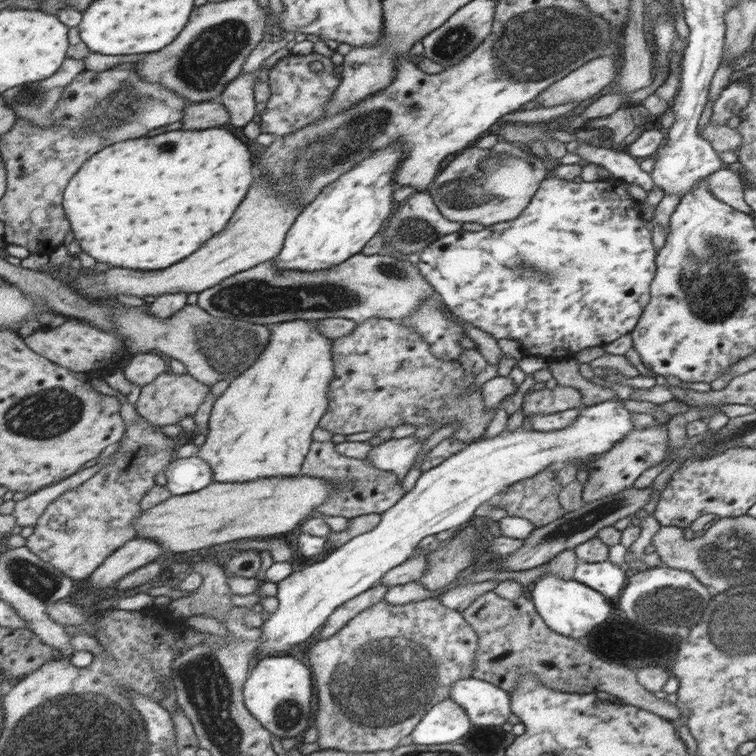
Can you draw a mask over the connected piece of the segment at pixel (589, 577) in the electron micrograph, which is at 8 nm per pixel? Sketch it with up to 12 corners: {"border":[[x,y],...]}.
{"border":[[608,560],[577,565],[572,579],[617,597],[625,571]]}

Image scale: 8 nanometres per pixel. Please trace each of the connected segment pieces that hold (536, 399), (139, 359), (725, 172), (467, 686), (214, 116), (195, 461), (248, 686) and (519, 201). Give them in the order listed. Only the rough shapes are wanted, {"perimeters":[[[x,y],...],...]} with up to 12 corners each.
{"perimeters":[[[555,385],[525,393],[521,426],[528,418],[583,406],[576,388]],[[156,352],[131,357],[125,378],[139,387],[168,371]],[[722,167],[707,184],[727,206],[753,214],[743,200],[746,184],[736,171]],[[472,676],[450,697],[473,725],[502,725],[508,693]],[[219,103],[187,108],[183,130],[205,130],[230,124]],[[197,454],[173,460],[165,473],[173,495],[210,486],[213,468]],[[265,658],[246,707],[275,736],[311,724],[313,675],[297,658]],[[519,142],[463,149],[427,193],[445,219],[518,218],[547,158]]]}

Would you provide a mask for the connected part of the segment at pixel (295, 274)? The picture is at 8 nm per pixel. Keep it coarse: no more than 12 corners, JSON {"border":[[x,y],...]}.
{"border":[[360,252],[335,268],[271,260],[198,293],[214,317],[272,326],[401,320],[427,301],[486,364],[492,336],[448,312],[415,264]]}

